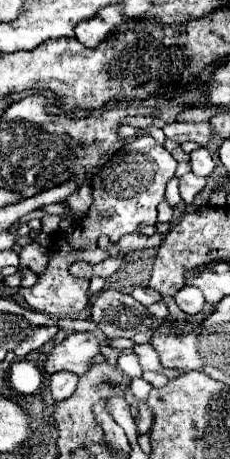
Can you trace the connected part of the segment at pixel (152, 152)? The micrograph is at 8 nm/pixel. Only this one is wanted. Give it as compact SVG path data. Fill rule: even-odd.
M149 132L137 136L135 140L127 142L125 146L121 146L103 166L99 172L95 172L91 176L91 188L93 188L93 204L89 206L87 214L81 218L81 224L77 222L77 230L67 230L67 232L53 232L51 234L51 242L49 242L49 252L51 252L51 258L49 258L49 264L47 268L37 274L37 284L31 286L31 288L23 288L19 290L19 294L27 300L27 304L37 310L37 312L43 312L47 316L53 316L53 318L67 318L67 316L75 316L79 312L83 312L87 308L87 291L90 281L87 279L79 279L72 276L69 271L69 264L77 262L77 260L87 260L87 262L101 262L109 256L109 250L101 248L99 246L99 238L101 236L107 236L107 240L111 244L119 242L121 236L125 234L133 234L137 232L137 226L139 224L155 224L157 222L157 204L163 200L165 196L165 186L169 182L169 178L175 174L175 168L177 168L177 160L161 146L153 140L153 136ZM141 160L159 160L159 166L155 164L147 164L147 162L141 162Z

